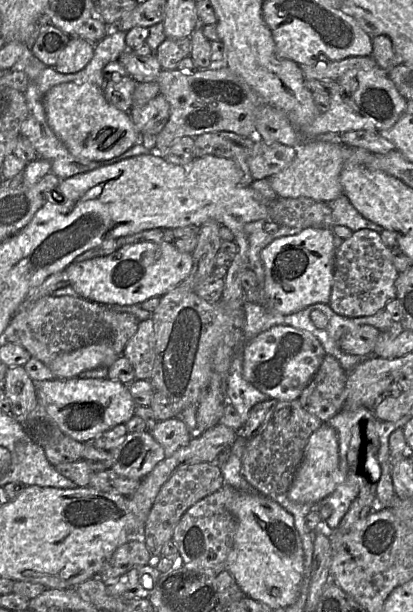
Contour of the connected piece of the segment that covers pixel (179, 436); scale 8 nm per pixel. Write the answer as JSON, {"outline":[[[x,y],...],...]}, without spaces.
{"outline":[[[179,416],[159,421],[150,432],[163,447],[165,456],[171,456],[192,439],[191,432]]]}

